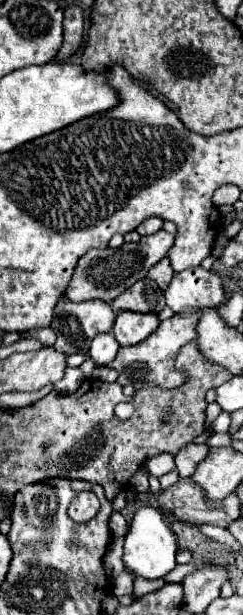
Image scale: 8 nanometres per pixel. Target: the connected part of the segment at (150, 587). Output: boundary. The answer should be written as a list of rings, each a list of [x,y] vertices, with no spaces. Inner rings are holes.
[[[137,577],[137,579],[135,579],[135,595],[137,595],[137,597],[143,597],[143,595],[147,595],[147,593],[153,593],[153,591],[161,589],[163,585],[165,585],[165,581],[161,581],[161,579],[147,581],[147,579]]]

